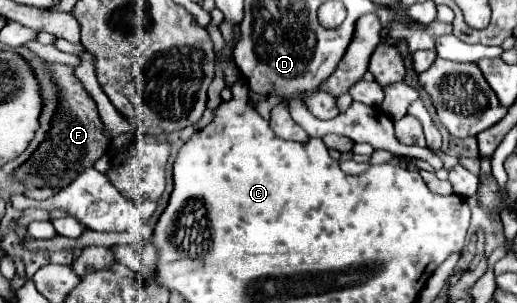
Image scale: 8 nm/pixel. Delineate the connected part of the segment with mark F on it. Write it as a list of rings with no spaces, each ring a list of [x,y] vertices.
[[[54,63],[52,65],[52,75],[60,87],[62,95],[62,105],[52,121],[52,129],[48,139],[40,145],[40,149],[32,155],[30,161],[26,161],[18,171],[16,179],[22,181],[26,187],[66,187],[82,169],[92,167],[96,159],[100,159],[108,145],[110,139],[104,135],[104,125],[100,121],[100,115],[96,111],[94,99],[84,91],[82,83],[74,77],[74,69],[68,65]]]

